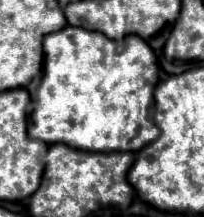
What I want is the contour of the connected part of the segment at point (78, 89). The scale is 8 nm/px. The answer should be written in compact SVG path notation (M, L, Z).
M67 25L57 33L49 33L43 39L45 69L39 81L31 81L27 91L31 93L31 105L27 116L27 133L31 139L45 141L49 145L63 143L79 151L139 151L153 139L159 129L151 121L153 89L157 85L157 61L151 47L137 35L127 35L123 41L113 41L97 31Z

